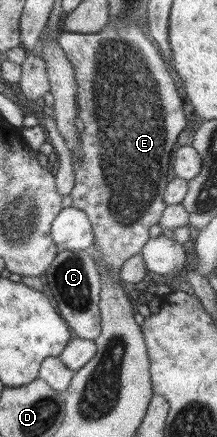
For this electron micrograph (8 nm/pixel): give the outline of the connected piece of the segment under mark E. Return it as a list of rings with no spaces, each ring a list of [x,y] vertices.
[[[119,19],[117,23],[107,23],[107,28],[103,29],[97,34],[83,34],[83,33],[71,33],[63,32],[59,35],[60,47],[65,50],[65,54],[68,55],[69,63],[73,66],[73,74],[75,74],[75,81],[78,83],[77,91],[77,107],[78,116],[84,123],[84,131],[79,135],[79,142],[81,147],[78,151],[73,153],[73,171],[75,173],[75,186],[71,190],[70,196],[72,199],[72,206],[77,209],[83,210],[92,225],[92,231],[94,233],[95,241],[93,241],[91,247],[91,257],[97,265],[97,269],[105,268],[111,272],[111,276],[115,276],[119,283],[123,283],[119,270],[123,263],[127,261],[133,254],[139,254],[143,245],[149,240],[149,229],[152,225],[155,225],[161,219],[163,211],[167,207],[165,200],[163,199],[163,192],[165,191],[168,182],[168,169],[169,162],[173,159],[173,145],[175,141],[179,139],[179,133],[183,131],[185,127],[185,113],[183,113],[183,103],[177,95],[177,89],[173,85],[173,79],[171,75],[167,73],[167,67],[165,63],[161,61],[157,49],[151,45],[151,41],[139,31],[139,27],[135,23],[125,23],[125,19]]]

